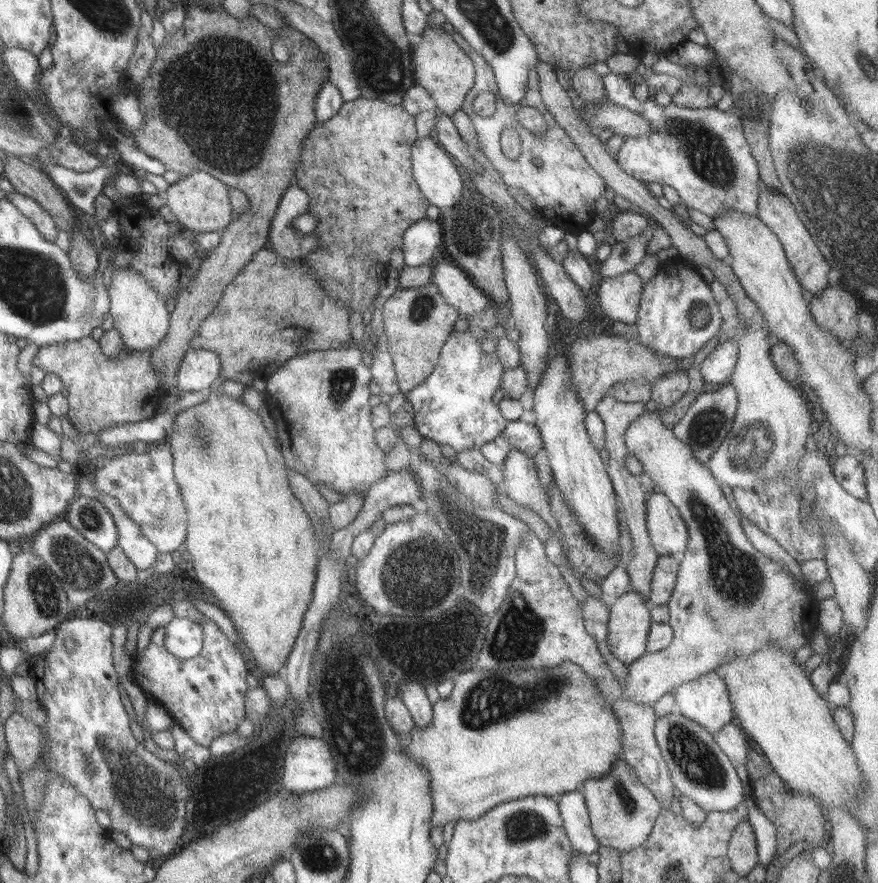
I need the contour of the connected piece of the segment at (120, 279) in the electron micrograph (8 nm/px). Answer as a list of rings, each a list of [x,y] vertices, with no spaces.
[[[130,266],[122,268],[119,272],[115,268],[107,268],[107,287],[110,289],[113,326],[122,335],[122,342],[126,347],[125,354],[134,352],[153,351],[156,345],[160,345],[164,337],[170,332],[170,312],[166,308],[166,300],[159,297],[158,292],[151,289],[146,279],[132,271]]]

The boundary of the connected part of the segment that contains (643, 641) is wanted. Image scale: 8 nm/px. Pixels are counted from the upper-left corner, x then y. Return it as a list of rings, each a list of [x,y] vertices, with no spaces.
[[[634,590],[609,601],[608,636],[611,654],[629,665],[647,653],[647,638],[653,622],[650,608]]]

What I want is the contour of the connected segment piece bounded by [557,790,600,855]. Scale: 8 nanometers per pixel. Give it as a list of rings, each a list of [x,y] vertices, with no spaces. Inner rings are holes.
[[[581,790],[564,793],[557,797],[558,810],[573,850],[587,855],[599,849],[592,833],[589,810]]]

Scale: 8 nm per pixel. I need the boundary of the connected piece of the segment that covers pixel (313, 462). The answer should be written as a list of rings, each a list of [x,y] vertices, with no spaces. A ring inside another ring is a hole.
[[[326,348],[322,351],[310,351],[297,357],[288,359],[286,362],[282,363],[282,366],[276,369],[269,377],[266,378],[266,396],[267,403],[272,408],[274,412],[274,422],[276,427],[276,436],[279,440],[279,448],[282,450],[284,460],[288,465],[290,465],[292,470],[303,474],[305,478],[308,478],[310,482],[316,485],[325,484],[327,487],[333,488],[334,492],[339,492],[340,494],[355,494],[357,490],[368,491],[372,485],[380,483],[387,476],[390,471],[387,468],[387,452],[384,451],[378,440],[374,440],[374,428],[372,428],[372,420],[370,420],[370,392],[368,392],[368,384],[372,382],[372,376],[370,376],[370,368],[364,364],[362,356],[366,352],[362,352],[360,348],[351,348],[350,350],[335,350],[334,348]]]

